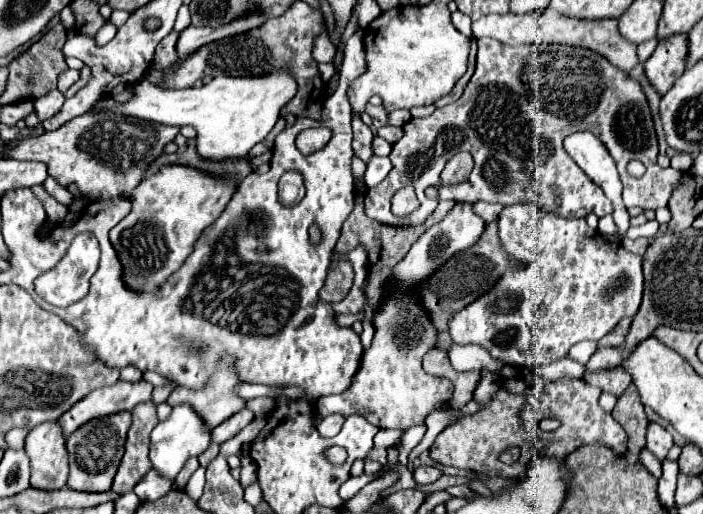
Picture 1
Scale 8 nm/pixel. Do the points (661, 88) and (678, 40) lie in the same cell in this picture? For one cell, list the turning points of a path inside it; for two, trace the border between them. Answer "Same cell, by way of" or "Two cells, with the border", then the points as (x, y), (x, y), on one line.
Same cell, by way of (671, 64)

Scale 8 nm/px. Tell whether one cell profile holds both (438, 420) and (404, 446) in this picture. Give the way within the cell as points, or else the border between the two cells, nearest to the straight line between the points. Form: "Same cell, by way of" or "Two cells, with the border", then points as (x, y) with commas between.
Two cells, with the border (407, 466), (408, 457), (411, 451), (416, 446), (418, 446), (418, 444), (421, 442), (427, 431), (427, 427), (425, 425)

